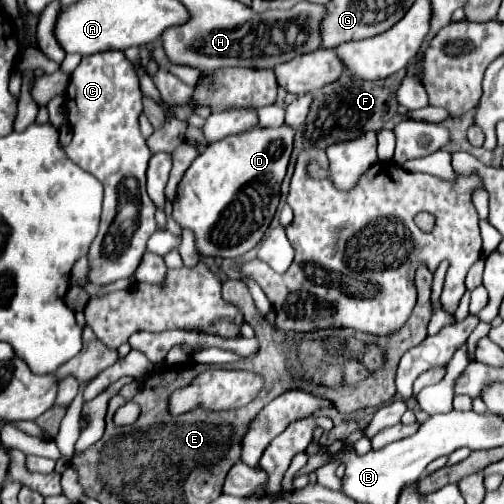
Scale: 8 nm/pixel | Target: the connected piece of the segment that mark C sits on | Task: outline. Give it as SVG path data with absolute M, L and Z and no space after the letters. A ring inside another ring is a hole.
M121 51L87 55L73 71L67 87L73 141L65 147L65 153L73 163L95 175L105 187L101 227L89 251L89 281L99 285L131 277L145 253L147 239L157 231L155 205L145 189L145 171L151 151L139 131L139 113L143 109L141 99L143 95L137 75L133 75L133 67ZM121 197L129 197L129 203L121 203ZM121 205L129 205L129 219L125 221L121 217Z

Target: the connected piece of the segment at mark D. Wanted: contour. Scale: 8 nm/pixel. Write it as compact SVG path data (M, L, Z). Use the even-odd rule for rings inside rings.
M253 127L251 131L227 135L211 143L187 169L179 183L177 201L173 205L173 217L177 225L189 227L197 235L197 247L201 257L241 257L247 255L267 231L281 197L281 183L287 173L287 165L293 151L295 129L281 127Z

